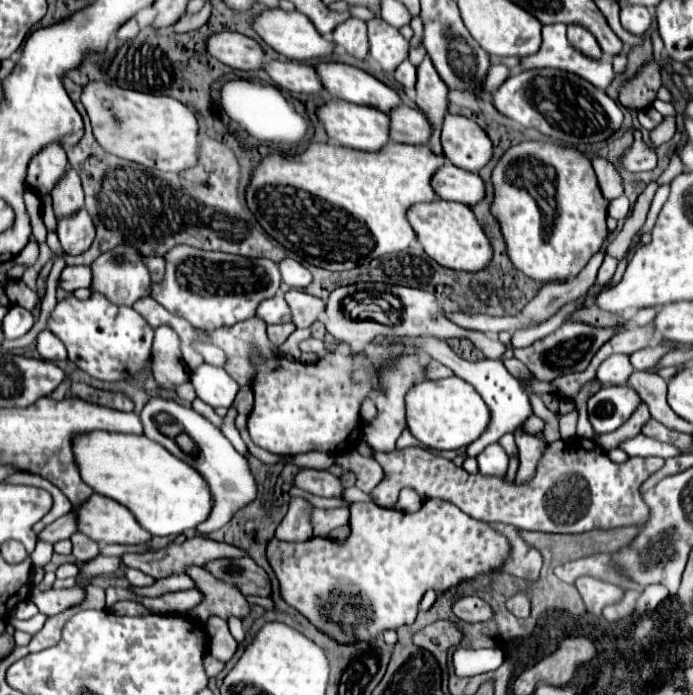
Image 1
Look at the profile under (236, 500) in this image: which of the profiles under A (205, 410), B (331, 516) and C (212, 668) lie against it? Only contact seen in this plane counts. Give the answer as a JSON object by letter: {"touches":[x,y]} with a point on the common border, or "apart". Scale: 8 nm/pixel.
{"A":{"touches":[202,415]},"B":"apart","C":"apart"}

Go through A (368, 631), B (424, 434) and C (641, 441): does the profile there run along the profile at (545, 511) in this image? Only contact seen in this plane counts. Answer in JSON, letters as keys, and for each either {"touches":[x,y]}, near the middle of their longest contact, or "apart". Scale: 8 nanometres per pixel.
{"A":{"touches":[459,508]},"B":{"touches":[424,446]},"C":{"touches":[646,456]}}

